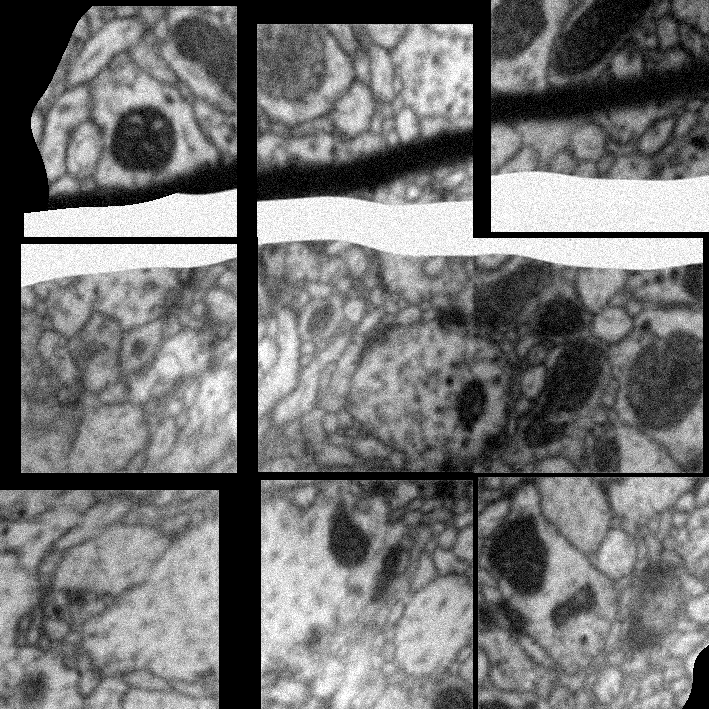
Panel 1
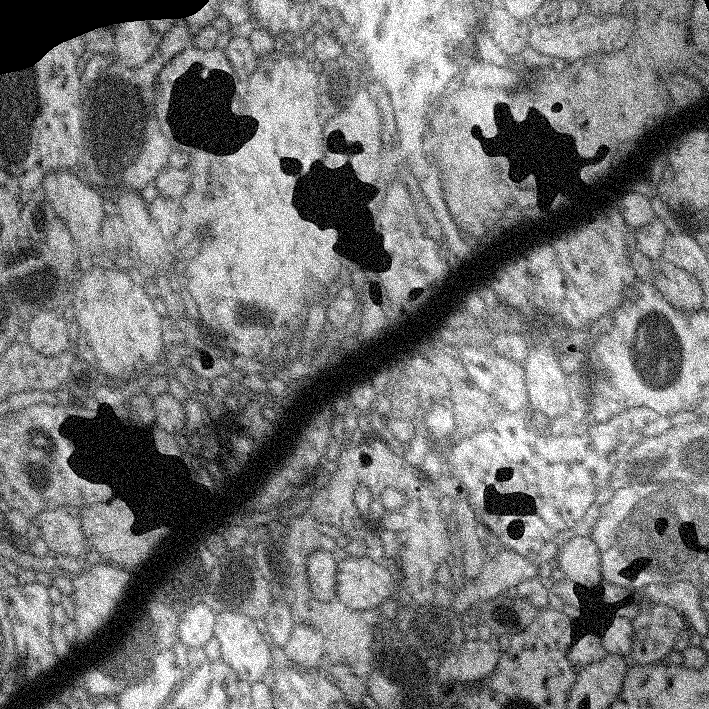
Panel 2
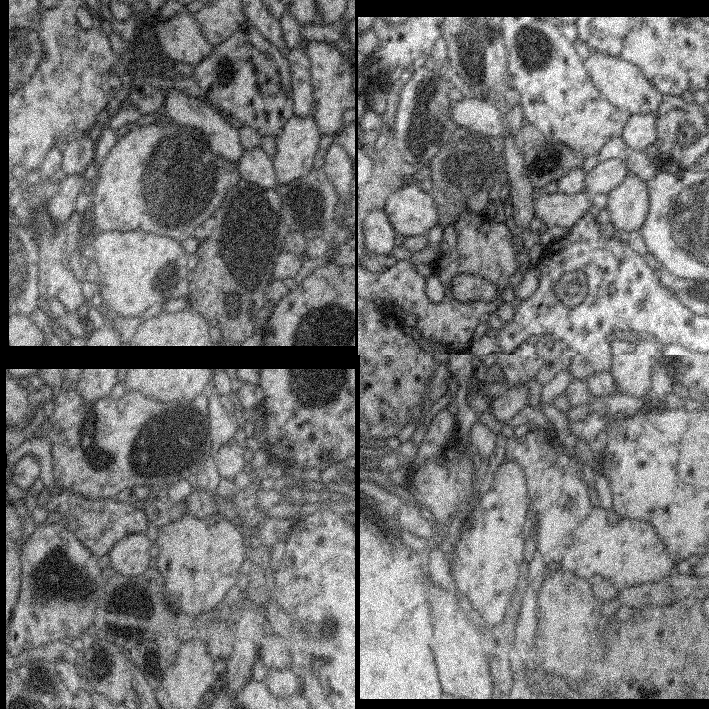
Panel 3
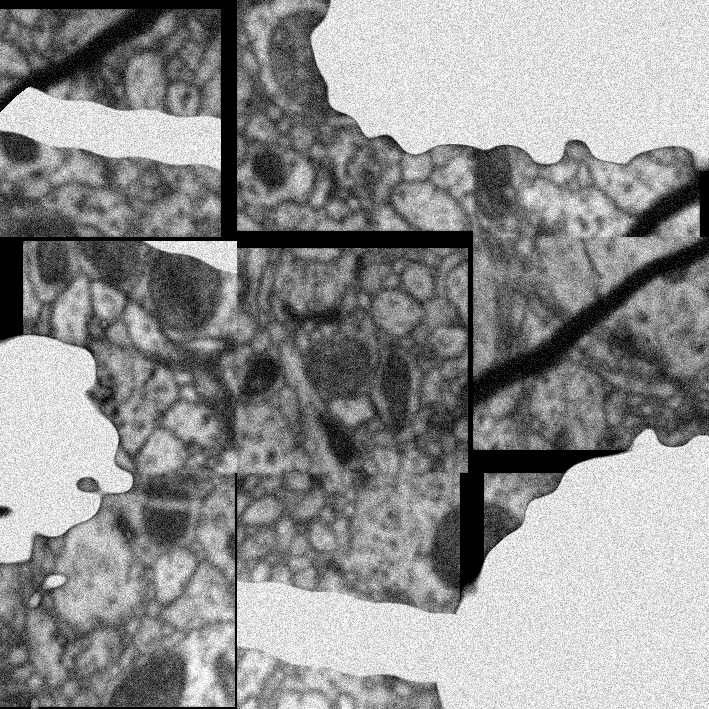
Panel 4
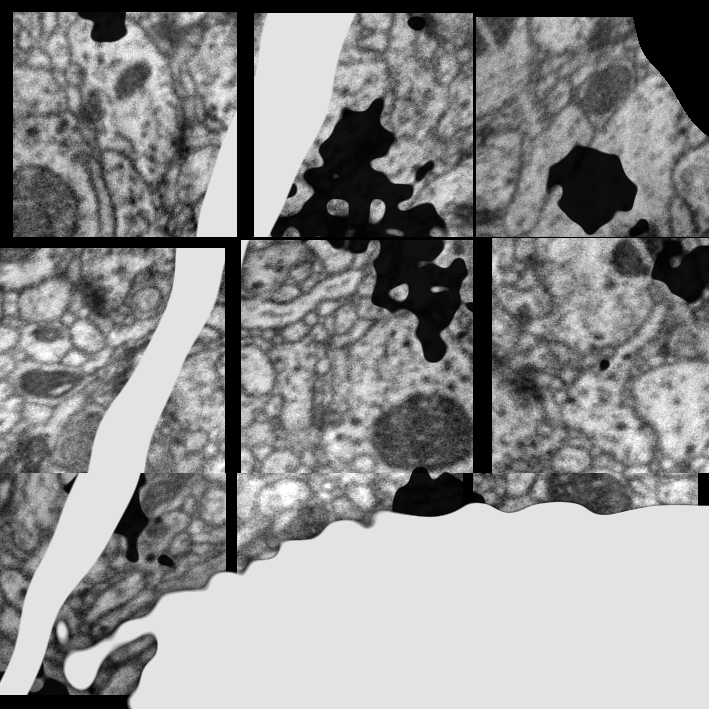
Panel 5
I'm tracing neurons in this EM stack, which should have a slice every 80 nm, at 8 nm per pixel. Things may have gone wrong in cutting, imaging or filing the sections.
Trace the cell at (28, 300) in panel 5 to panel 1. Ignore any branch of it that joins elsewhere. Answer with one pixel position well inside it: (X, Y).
(350, 113)

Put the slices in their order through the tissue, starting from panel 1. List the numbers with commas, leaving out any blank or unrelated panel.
1, 2, 3, 4, 5

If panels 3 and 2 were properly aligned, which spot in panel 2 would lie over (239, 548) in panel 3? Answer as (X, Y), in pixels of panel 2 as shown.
(156, 324)

